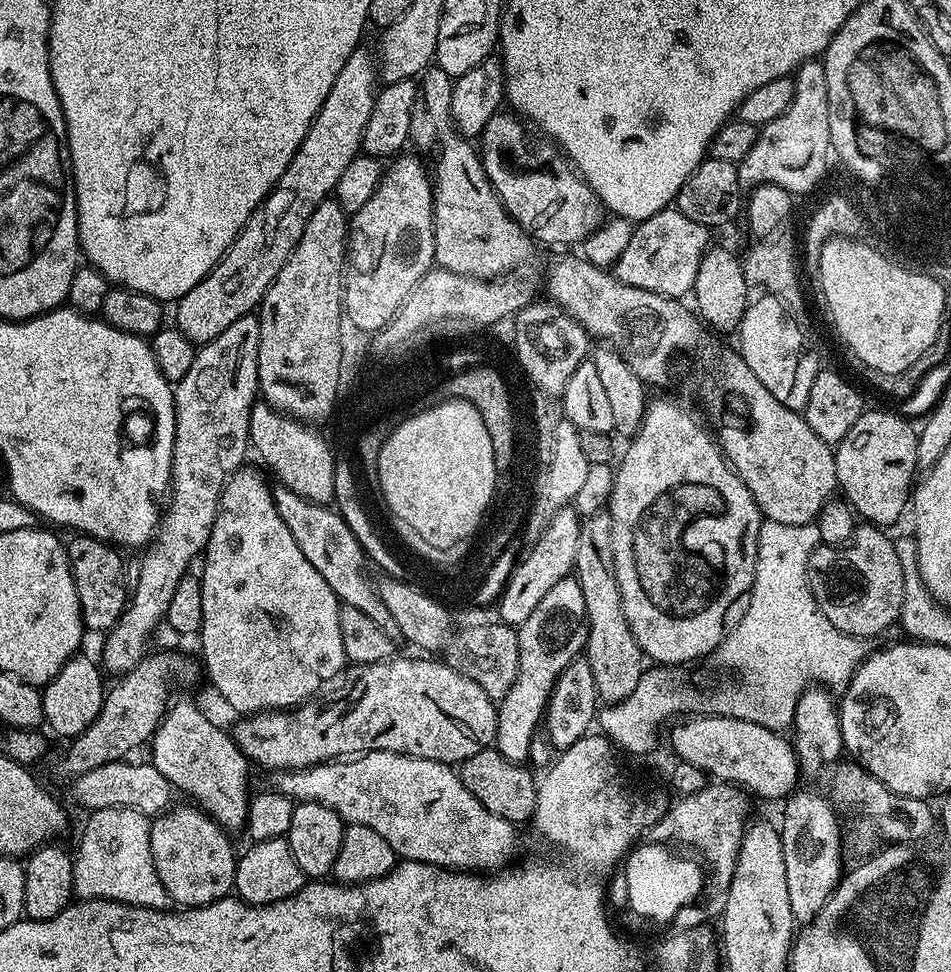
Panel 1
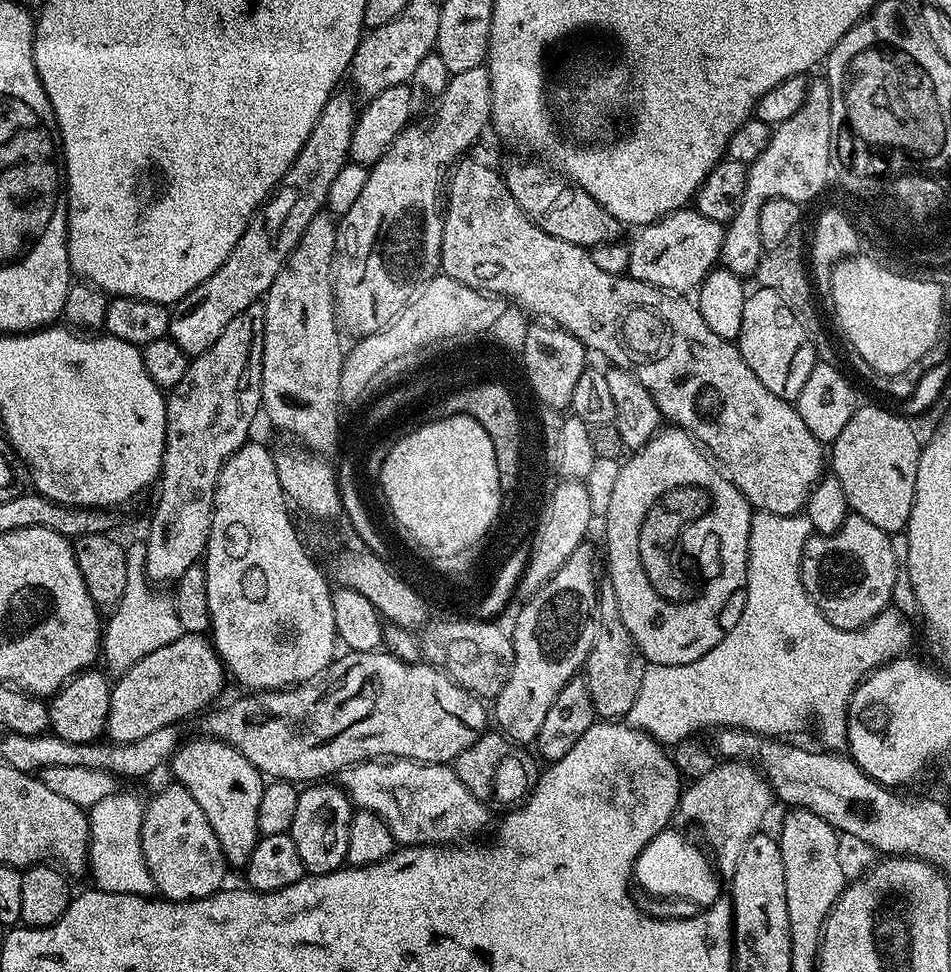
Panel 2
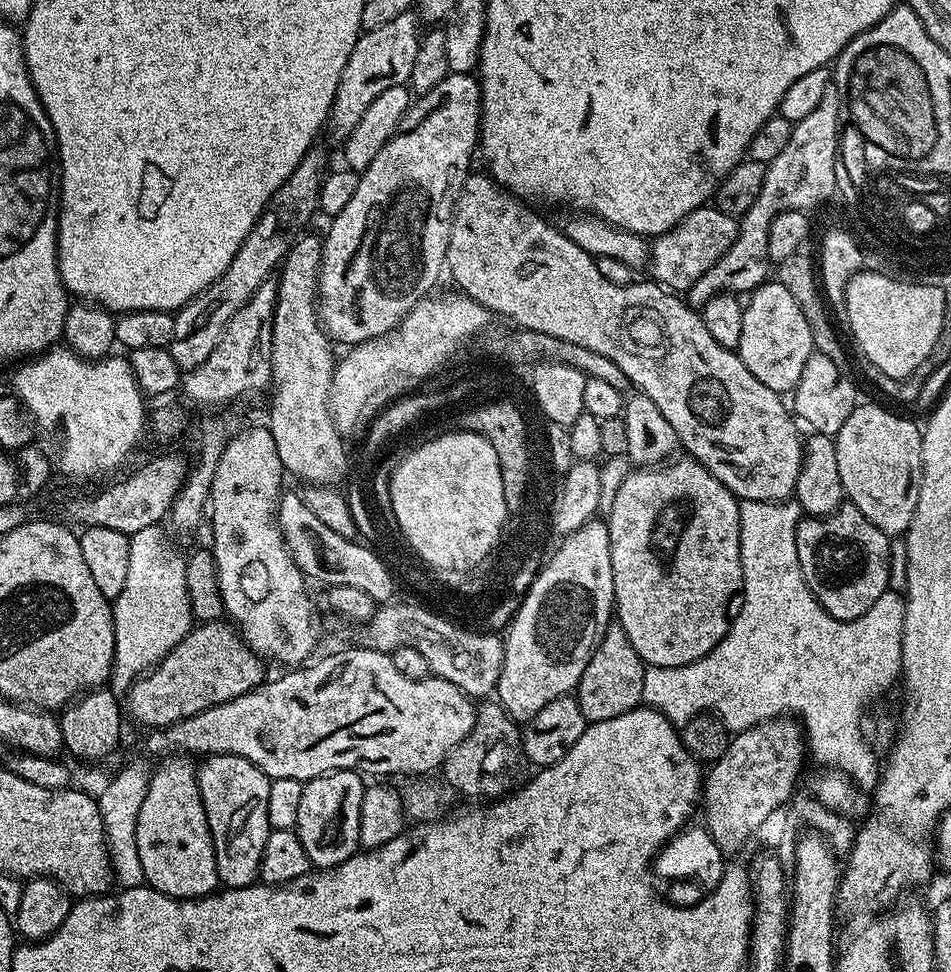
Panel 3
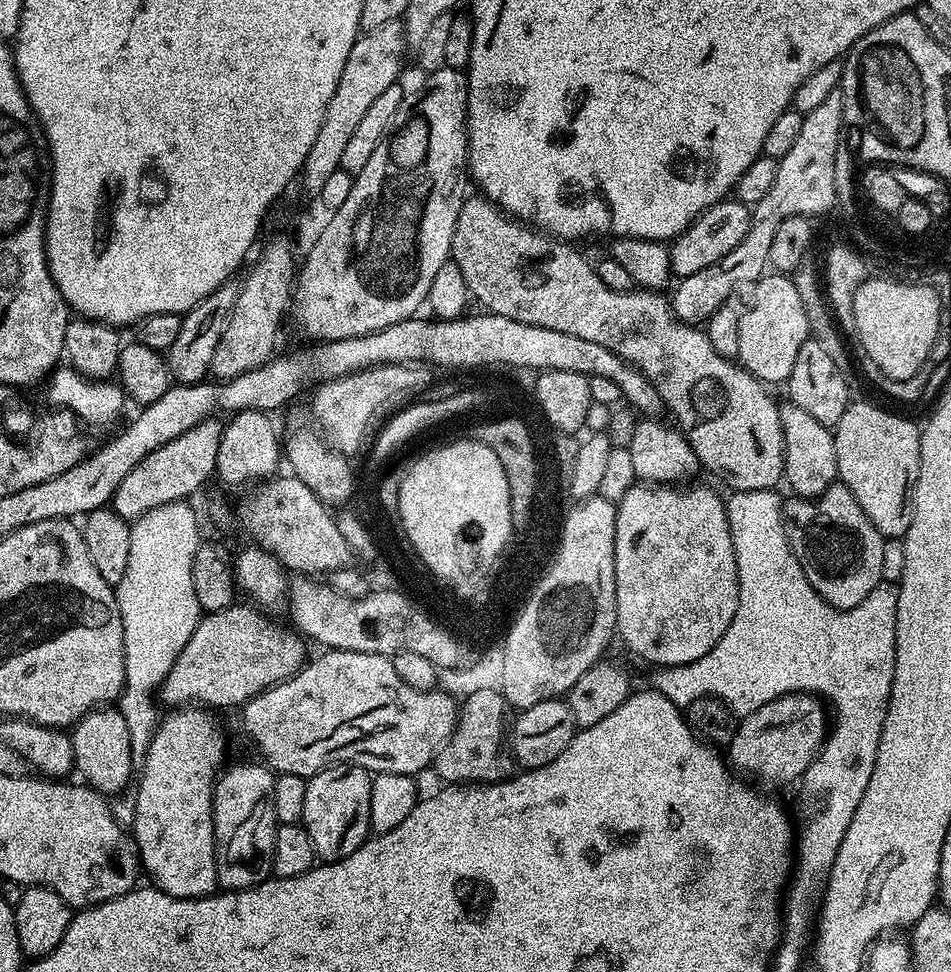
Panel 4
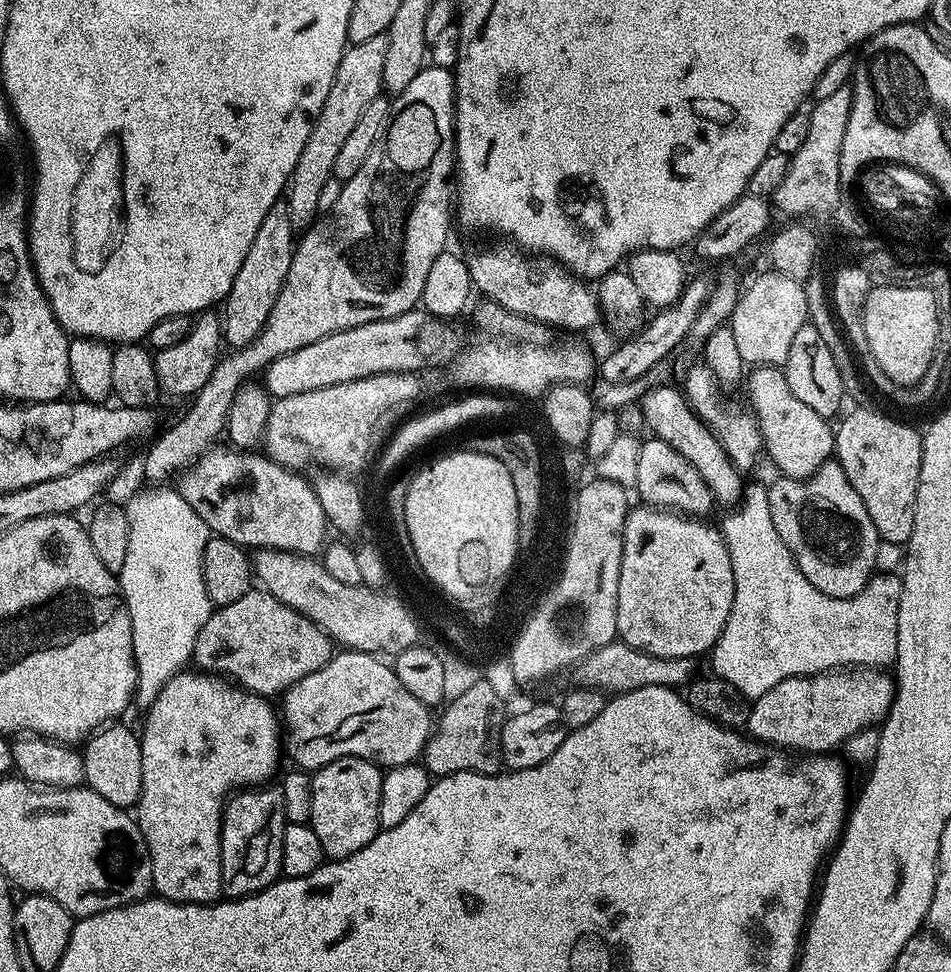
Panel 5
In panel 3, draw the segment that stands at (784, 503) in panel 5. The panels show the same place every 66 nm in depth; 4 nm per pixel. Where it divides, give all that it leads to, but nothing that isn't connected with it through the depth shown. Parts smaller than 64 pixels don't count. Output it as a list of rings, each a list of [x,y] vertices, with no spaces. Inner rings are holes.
[[[850,502],[841,504],[837,512],[826,517],[808,516],[801,519],[796,528],[798,542],[798,562],[806,578],[806,586],[814,594],[816,601],[834,618],[853,620],[884,592],[889,591],[890,554],[892,540],[858,506]]]

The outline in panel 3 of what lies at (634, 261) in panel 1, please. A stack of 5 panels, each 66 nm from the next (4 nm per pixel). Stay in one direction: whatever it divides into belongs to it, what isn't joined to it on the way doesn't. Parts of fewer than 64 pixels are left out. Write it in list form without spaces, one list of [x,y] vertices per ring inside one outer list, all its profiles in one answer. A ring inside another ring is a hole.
[[[715,206],[695,208],[682,222],[651,241],[647,262],[647,267],[652,268],[651,279],[677,294],[687,293],[688,288],[730,250],[739,229],[737,217],[722,214]]]

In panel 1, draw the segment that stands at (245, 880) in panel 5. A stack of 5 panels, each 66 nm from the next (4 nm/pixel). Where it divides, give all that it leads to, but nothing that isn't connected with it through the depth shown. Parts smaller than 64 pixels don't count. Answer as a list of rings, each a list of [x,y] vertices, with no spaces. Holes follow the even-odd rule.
[[[188,700],[169,703],[156,733],[150,741],[150,762],[170,782],[177,793],[185,792],[221,828],[243,829],[248,823],[248,768],[250,761],[228,736],[199,708]]]

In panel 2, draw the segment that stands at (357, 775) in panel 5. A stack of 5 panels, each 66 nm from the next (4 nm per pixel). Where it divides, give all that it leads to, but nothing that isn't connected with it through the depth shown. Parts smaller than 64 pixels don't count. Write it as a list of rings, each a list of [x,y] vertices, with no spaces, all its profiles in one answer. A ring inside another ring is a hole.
[[[312,782],[303,789],[294,810],[294,822],[290,835],[304,863],[305,873],[321,876],[345,867],[350,846],[350,822],[354,805],[343,791],[334,789],[328,782]]]

